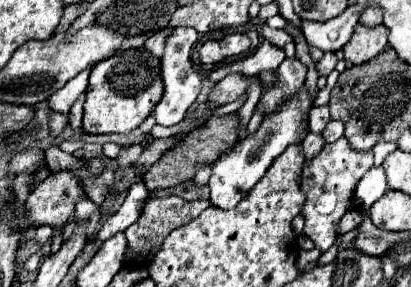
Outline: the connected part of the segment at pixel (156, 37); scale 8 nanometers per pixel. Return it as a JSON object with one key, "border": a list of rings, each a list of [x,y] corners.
{"border":[[[165,29],[161,33],[156,33],[152,35],[144,44],[144,50],[152,53],[157,57],[161,57],[164,52],[165,40],[169,34],[171,34],[172,29]]]}

